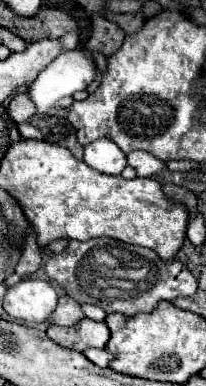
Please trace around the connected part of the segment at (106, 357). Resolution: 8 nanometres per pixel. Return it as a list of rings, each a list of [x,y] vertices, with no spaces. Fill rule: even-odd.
[[[87,349],[85,357],[97,367],[109,367],[109,363],[113,361],[113,355],[107,349]]]

